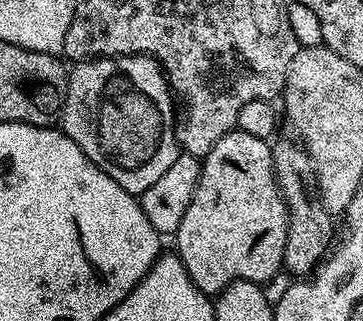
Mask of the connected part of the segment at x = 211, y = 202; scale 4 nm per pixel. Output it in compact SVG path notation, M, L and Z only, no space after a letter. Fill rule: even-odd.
M234 129L233 132L223 135L215 147L206 153L201 163L201 178L195 191L195 199L191 199L191 207L187 207L187 215L183 215L183 223L179 223L175 240L175 252L180 257L183 267L187 267L187 275L191 275L191 283L199 287L201 293L216 295L221 293L231 283L236 281L256 281L266 283L282 272L285 264L285 248L287 247L287 227L289 226L289 208L285 206L285 200L277 186L277 176L273 170L273 150L269 141L255 139L255 135L247 135L242 129Z

